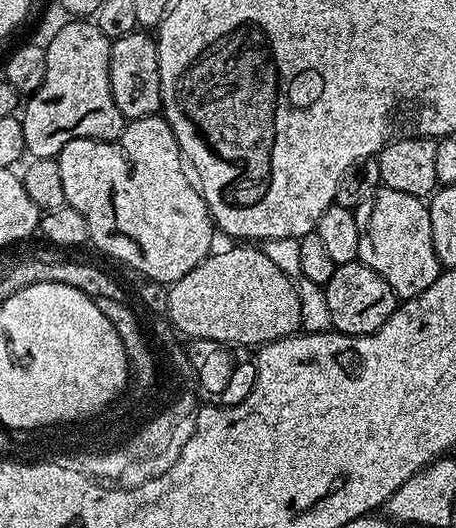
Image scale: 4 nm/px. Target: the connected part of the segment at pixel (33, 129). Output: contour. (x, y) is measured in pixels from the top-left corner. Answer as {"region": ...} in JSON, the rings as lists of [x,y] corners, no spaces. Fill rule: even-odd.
{"region":[[[70,21],[56,34],[48,48],[47,77],[43,77],[43,85],[34,95],[28,96],[23,114],[20,116],[23,125],[26,152],[35,159],[54,158],[67,145],[67,141],[76,139],[118,139],[121,130],[127,122],[125,116],[119,113],[119,105],[115,105],[115,97],[111,93],[109,80],[109,49],[111,40],[99,33],[96,22]]]}

